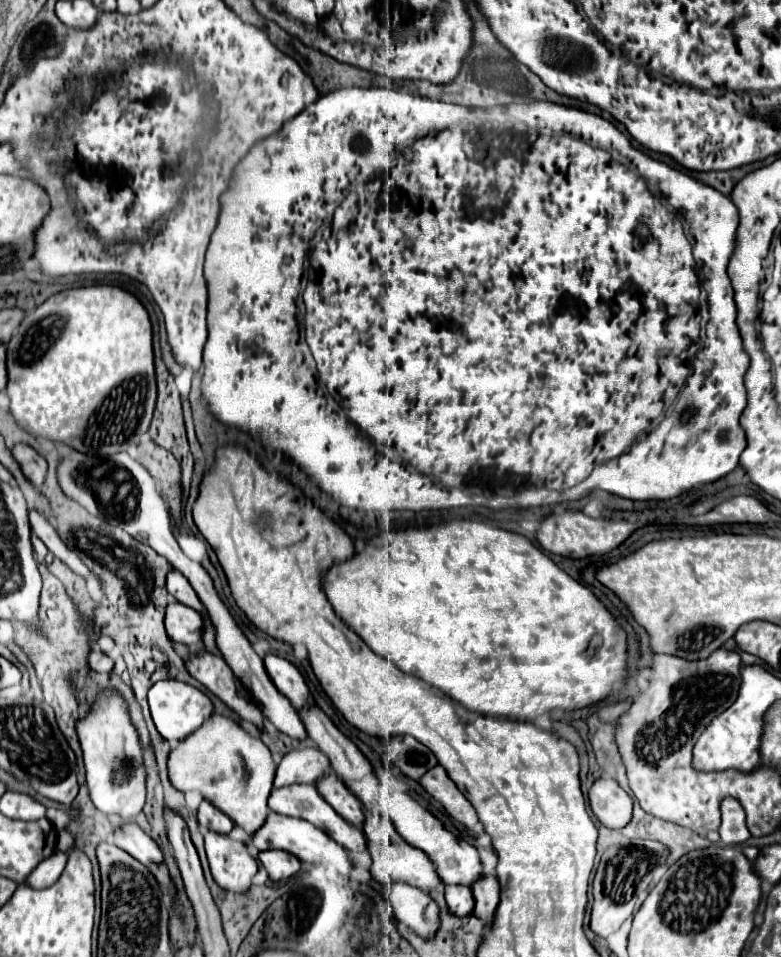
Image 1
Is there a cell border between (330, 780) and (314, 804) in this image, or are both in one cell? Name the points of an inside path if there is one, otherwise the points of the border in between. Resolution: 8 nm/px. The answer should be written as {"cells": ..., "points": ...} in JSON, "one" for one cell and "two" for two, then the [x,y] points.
{"cells":"two","points":[[316,784],[320,795],[332,806],[336,813],[339,813],[348,823],[362,828]]}

